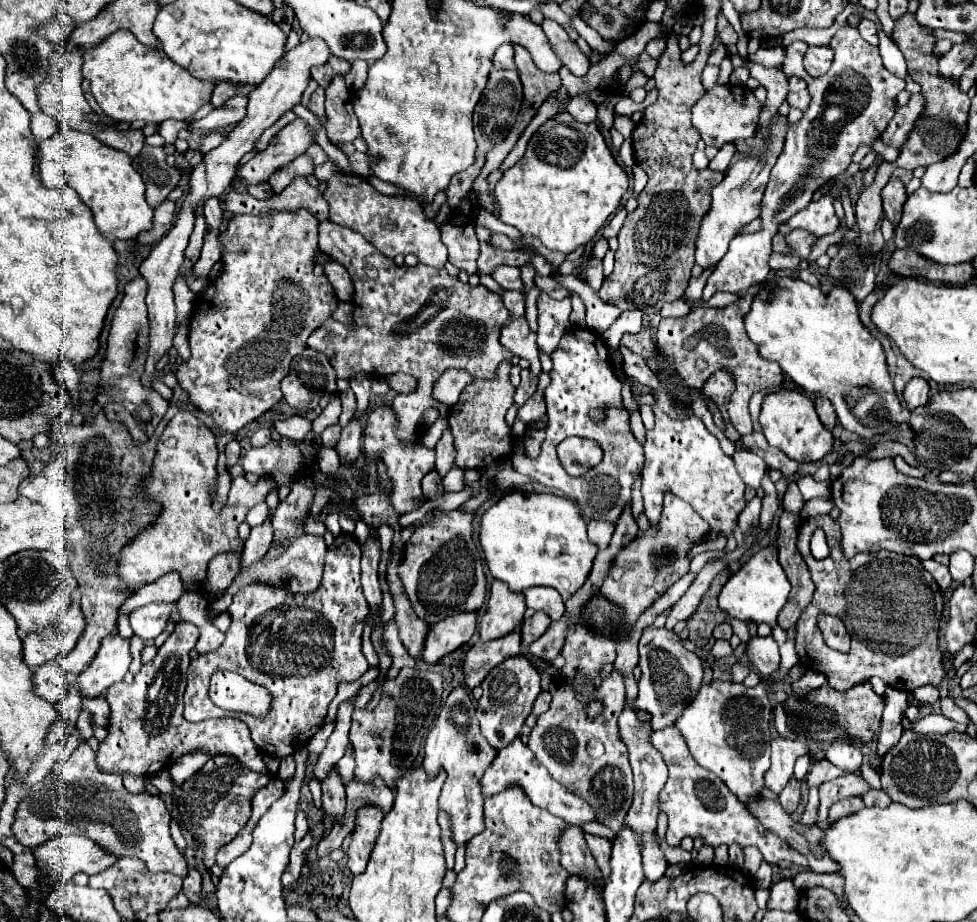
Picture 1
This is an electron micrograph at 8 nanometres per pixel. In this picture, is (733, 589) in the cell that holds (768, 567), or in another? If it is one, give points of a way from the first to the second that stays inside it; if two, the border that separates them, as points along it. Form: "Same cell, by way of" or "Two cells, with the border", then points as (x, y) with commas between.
Same cell, by way of (741, 590)

